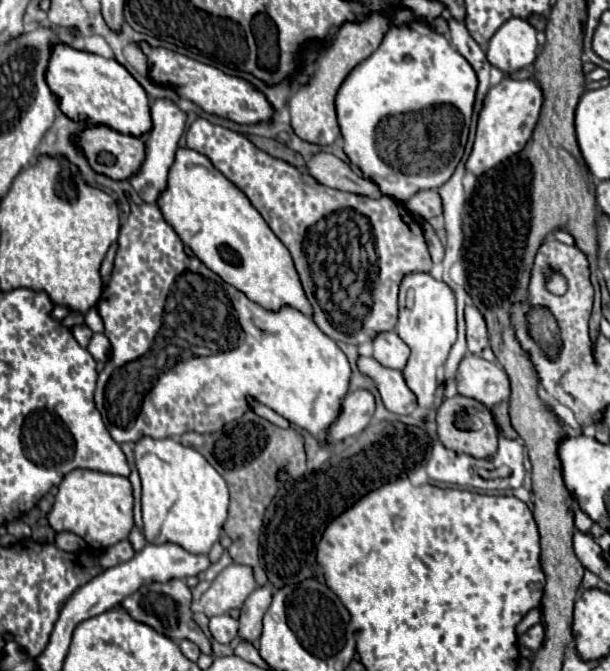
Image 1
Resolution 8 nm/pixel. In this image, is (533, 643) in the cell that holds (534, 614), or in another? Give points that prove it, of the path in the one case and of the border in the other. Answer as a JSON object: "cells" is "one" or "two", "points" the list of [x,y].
{"cells":"two","points":[[518,636],[521,636],[523,635],[523,633],[526,633],[531,627],[533,627],[533,625],[540,623]]}

